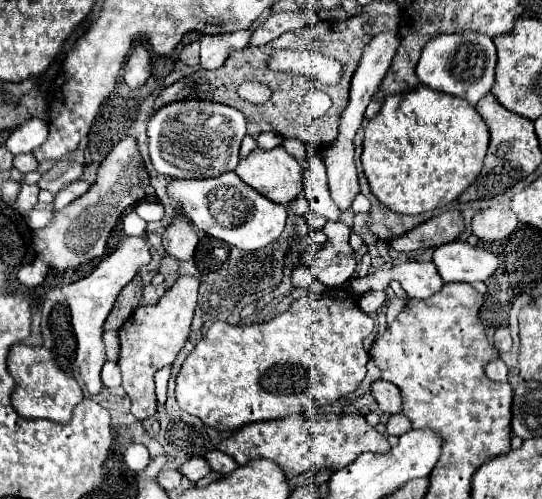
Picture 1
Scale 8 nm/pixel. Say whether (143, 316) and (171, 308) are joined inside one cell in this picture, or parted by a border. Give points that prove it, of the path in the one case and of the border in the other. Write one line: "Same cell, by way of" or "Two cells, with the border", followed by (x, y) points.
Same cell, by way of (164, 310)

